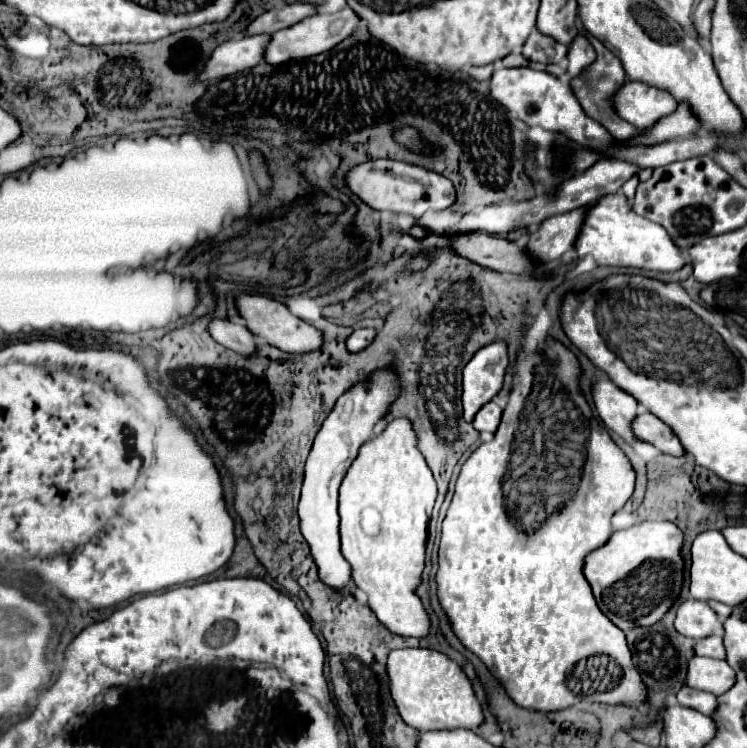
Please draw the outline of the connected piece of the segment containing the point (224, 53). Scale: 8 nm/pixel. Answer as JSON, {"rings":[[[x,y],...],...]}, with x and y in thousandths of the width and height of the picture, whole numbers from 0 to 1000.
{"rings":[[[348,45],[348,48],[321,48],[295,59],[284,70],[278,83],[270,88],[270,94],[262,99],[262,107],[276,110],[303,104],[343,88],[345,83],[351,83],[353,59],[359,59],[359,53],[361,53],[359,45]]]}

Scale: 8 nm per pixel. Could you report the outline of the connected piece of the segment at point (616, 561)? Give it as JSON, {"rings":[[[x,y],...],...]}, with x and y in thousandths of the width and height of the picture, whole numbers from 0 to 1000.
{"rings":[[[894,695],[859,698],[822,711],[809,730],[793,735],[782,746],[779,767],[793,786],[801,813],[819,832],[835,826],[854,837],[878,834],[910,794],[916,770],[910,730],[913,711]]]}

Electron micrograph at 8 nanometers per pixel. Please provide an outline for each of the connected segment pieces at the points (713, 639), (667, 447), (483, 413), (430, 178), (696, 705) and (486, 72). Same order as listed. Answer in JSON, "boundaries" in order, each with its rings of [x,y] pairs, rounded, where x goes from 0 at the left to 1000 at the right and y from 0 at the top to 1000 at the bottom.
{"boundaries":[[[[953,848],[953,850],[945,850],[945,853],[934,856],[932,864],[929,864],[929,874],[932,877],[948,877],[948,880],[969,880],[967,850]]],[[[857,551],[846,561],[846,580],[854,588],[862,588],[873,596],[878,596],[884,604],[897,607],[897,610],[916,610],[916,599],[908,588],[908,583],[894,572],[884,559],[873,556],[870,551]]],[[[653,537],[648,545],[640,548],[632,567],[640,578],[648,578],[648,575],[664,578],[664,572],[669,567],[669,559],[672,559],[672,545],[664,537]]],[[[495,214],[479,219],[463,233],[461,243],[466,254],[477,259],[485,270],[490,270],[495,278],[546,286],[557,294],[573,281],[600,278],[602,273],[608,273],[608,262],[610,262],[608,249],[600,238],[535,214]]],[[[921,917],[910,920],[908,928],[908,941],[910,944],[918,944],[918,947],[926,947],[926,949],[934,949],[945,957],[953,957],[953,952],[959,949],[959,930],[948,928],[948,925],[937,925],[937,922],[926,922]]],[[[652,86],[643,90],[635,90],[632,94],[628,94],[628,100],[640,108],[648,108],[656,106],[661,95],[660,86]]]]}

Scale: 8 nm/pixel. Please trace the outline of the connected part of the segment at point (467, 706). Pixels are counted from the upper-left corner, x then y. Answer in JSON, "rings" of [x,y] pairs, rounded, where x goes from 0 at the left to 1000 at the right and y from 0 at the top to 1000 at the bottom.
{"rings":[[[568,866],[525,869],[519,874],[517,896],[522,906],[522,930],[546,971],[570,979],[605,973],[629,976],[645,968],[645,947],[635,930],[629,909],[618,893],[592,872]]]}

